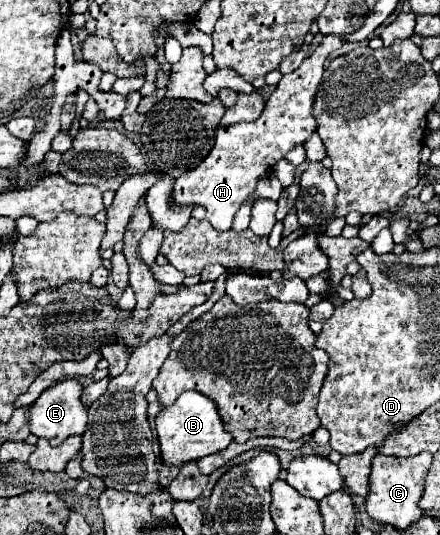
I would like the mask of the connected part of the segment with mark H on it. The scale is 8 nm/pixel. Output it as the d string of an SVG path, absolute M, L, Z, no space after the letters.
M323 36L313 56L305 58L295 72L281 78L277 90L267 100L261 118L255 122L241 122L225 128L219 126L215 146L209 156L197 168L189 170L189 174L183 174L175 180L171 202L191 208L203 206L207 210L207 220L215 230L229 230L235 212L241 208L241 204L253 198L259 178L269 174L271 168L281 158L285 158L293 146L303 144L315 132L311 106L323 78L323 62L333 50L341 48L343 44L347 42L341 42L341 38Z

